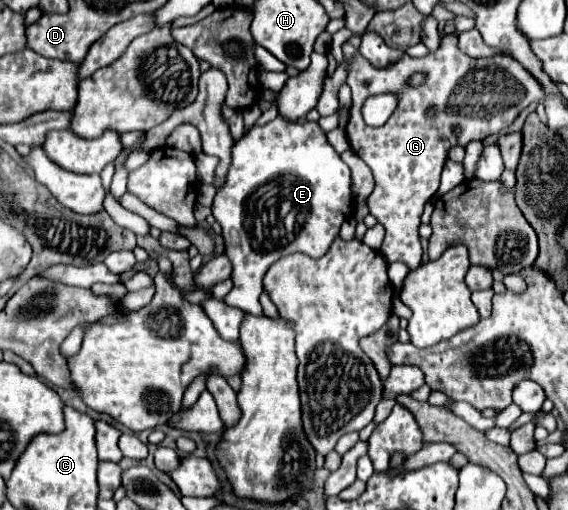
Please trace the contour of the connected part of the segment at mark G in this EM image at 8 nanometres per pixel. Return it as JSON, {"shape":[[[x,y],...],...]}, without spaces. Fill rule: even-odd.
{"shape":[[[453,34],[443,36],[443,48],[439,48],[439,52],[431,52],[425,58],[403,54],[395,64],[385,68],[375,68],[367,58],[357,54],[349,66],[347,84],[353,90],[353,104],[345,134],[353,152],[375,176],[375,190],[367,198],[367,208],[377,222],[385,226],[385,240],[379,252],[387,262],[403,262],[409,270],[421,266],[423,248],[417,228],[425,202],[439,188],[439,176],[449,146],[465,146],[471,140],[483,140],[489,134],[497,134],[509,126],[523,108],[545,98],[539,80],[517,60],[511,56],[493,56],[487,60],[469,58],[457,48],[457,38]],[[471,68],[473,84],[465,90],[463,78]],[[413,72],[425,72],[427,82],[419,88],[409,88],[405,82]],[[383,92],[399,94],[399,106],[381,128],[371,128],[361,118],[361,106],[369,96]],[[429,106],[437,108],[435,118],[425,116]]]}

